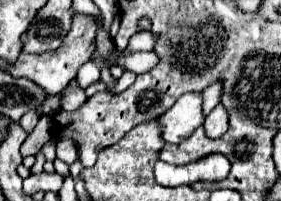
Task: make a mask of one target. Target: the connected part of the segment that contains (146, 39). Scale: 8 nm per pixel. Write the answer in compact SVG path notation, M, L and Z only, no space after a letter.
M147 31L136 33L129 40L129 47L123 53L133 53L133 51L151 51L155 46L156 37Z

